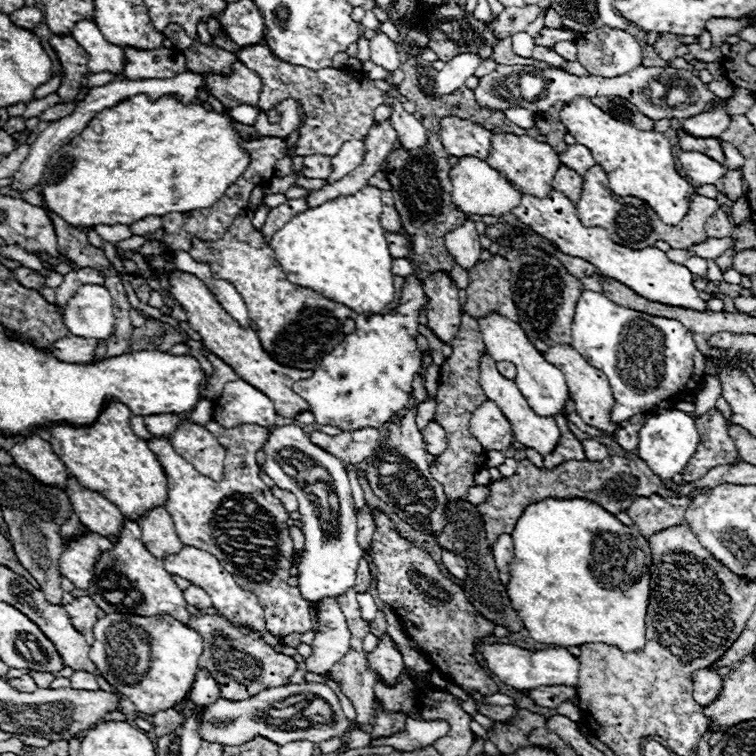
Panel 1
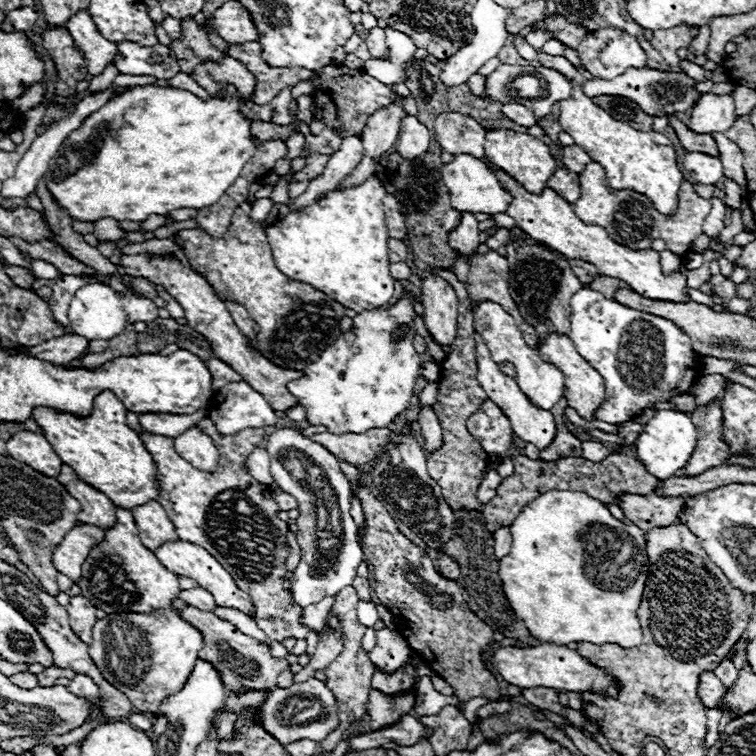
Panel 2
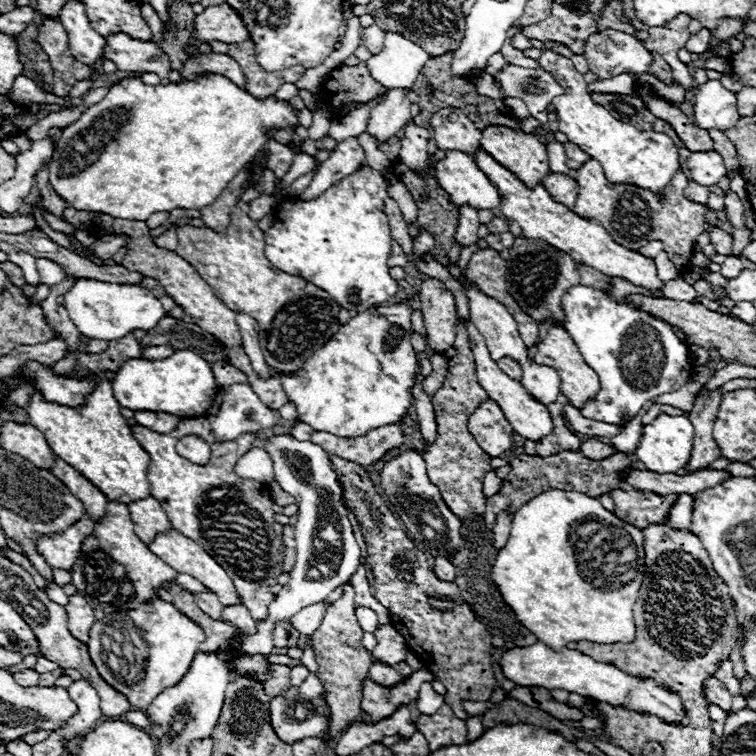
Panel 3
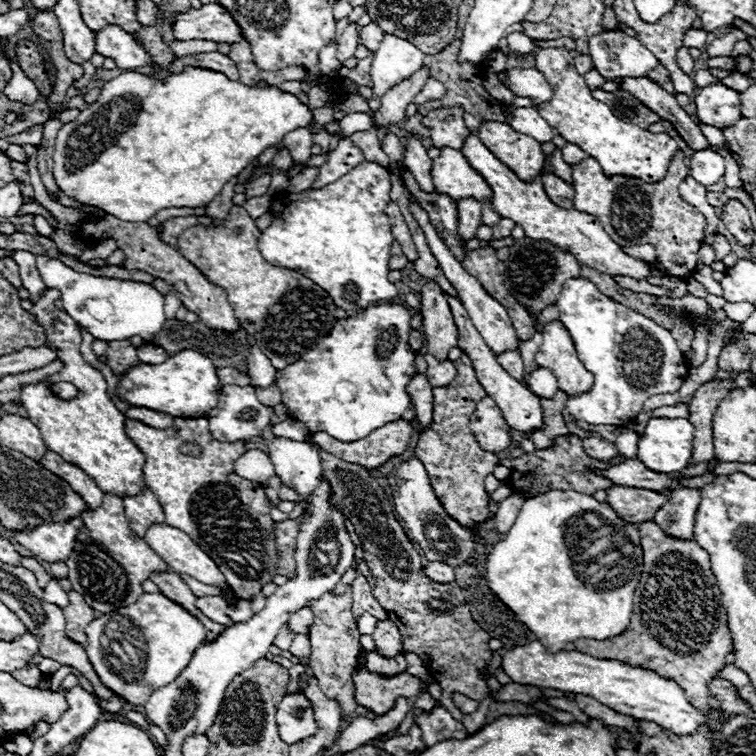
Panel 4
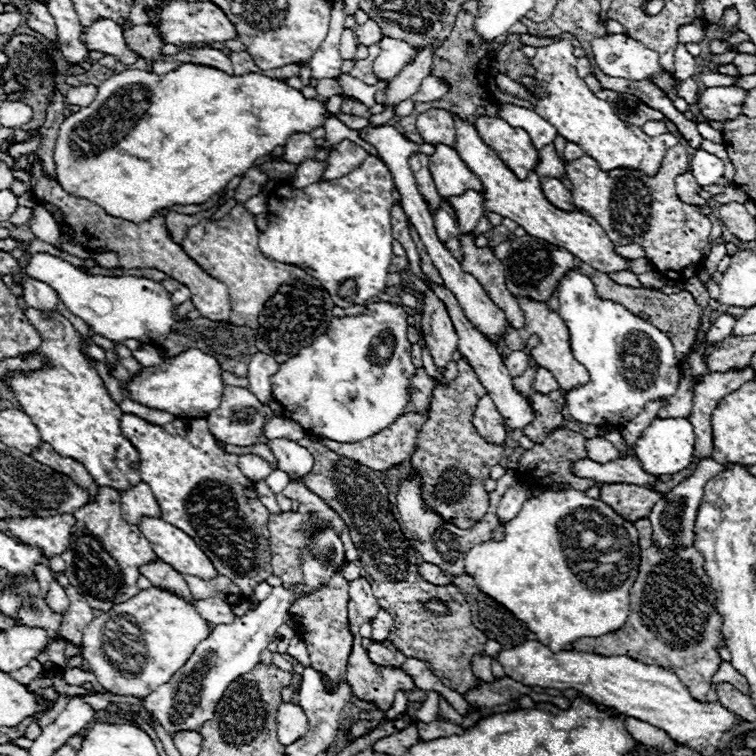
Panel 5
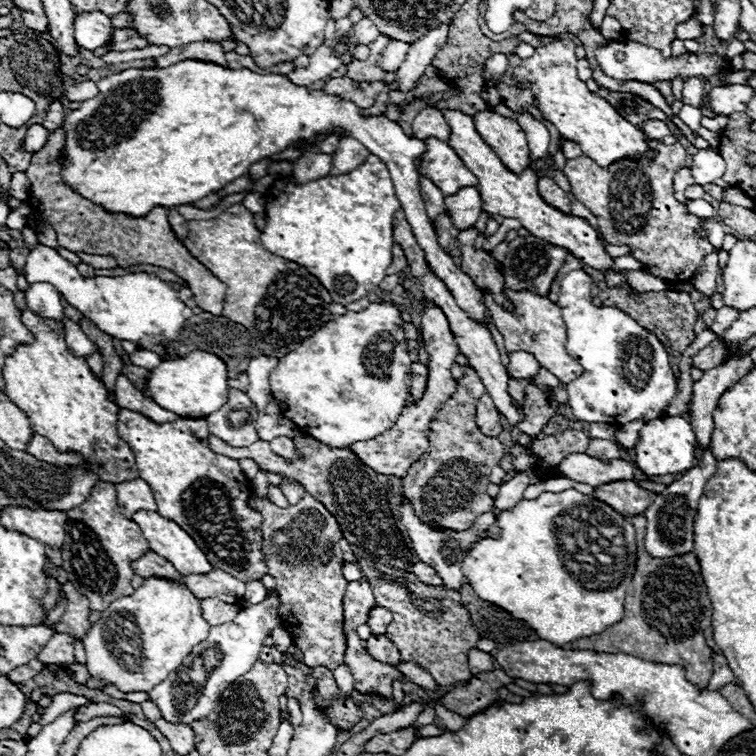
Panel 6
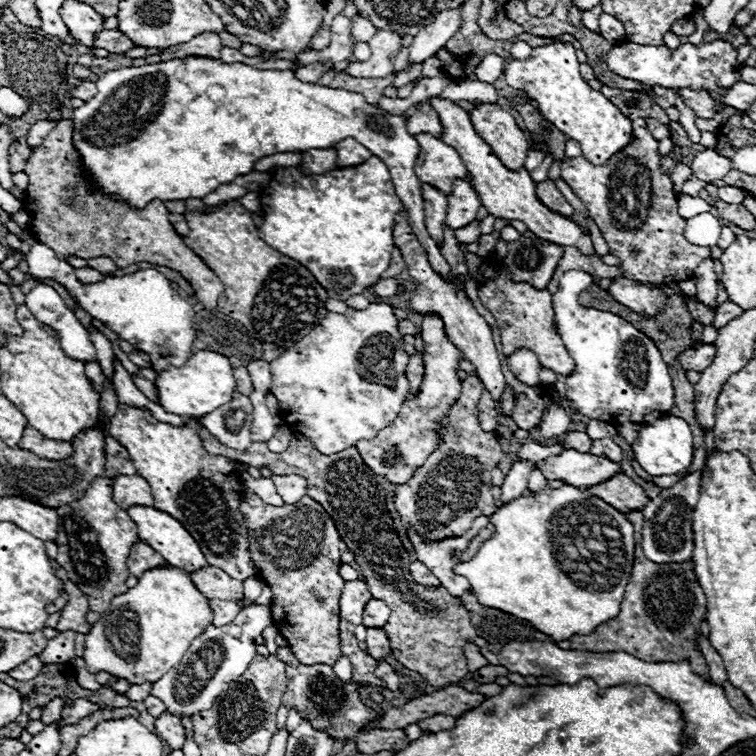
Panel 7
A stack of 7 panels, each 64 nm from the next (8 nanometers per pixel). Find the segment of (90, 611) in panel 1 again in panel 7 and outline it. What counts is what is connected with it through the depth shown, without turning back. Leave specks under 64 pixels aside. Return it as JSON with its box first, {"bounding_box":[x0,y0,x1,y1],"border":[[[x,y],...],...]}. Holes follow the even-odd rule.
{"bounding_box":[58,580,90,632],"border":[[[66,580],[64,582],[64,590],[66,594],[70,596],[68,604],[62,608],[60,612],[60,622],[58,622],[58,630],[64,632],[64,630],[74,630],[74,632],[88,632],[90,630],[90,624],[86,622],[86,612],[88,612],[88,596],[82,594],[82,590]]]}

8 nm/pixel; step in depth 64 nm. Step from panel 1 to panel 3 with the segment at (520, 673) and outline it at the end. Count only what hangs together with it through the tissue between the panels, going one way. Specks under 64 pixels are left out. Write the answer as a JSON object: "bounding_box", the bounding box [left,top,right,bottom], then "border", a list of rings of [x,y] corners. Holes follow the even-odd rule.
{"bounding_box":[500,642,690,726],"border":[[[536,642],[532,646],[512,648],[512,650],[504,652],[500,666],[502,666],[504,676],[518,686],[540,686],[540,688],[548,688],[548,690],[558,688],[558,690],[566,690],[566,692],[576,692],[580,696],[588,696],[598,702],[608,702],[612,706],[624,706],[628,710],[648,712],[668,724],[680,724],[680,726],[690,724],[686,710],[682,706],[682,698],[676,692],[658,686],[652,678],[634,678],[634,676],[622,672],[614,664],[596,662],[578,650],[564,648],[560,652],[554,652],[546,644]]]}

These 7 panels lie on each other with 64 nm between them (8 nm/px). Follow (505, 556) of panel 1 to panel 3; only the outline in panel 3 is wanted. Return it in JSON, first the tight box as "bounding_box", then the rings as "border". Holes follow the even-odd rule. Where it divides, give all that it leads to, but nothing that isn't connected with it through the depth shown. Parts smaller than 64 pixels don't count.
{"bounding_box":[492,510,514,550],"border":[[[502,510],[502,512],[500,512],[500,516],[496,518],[494,528],[492,528],[492,532],[494,532],[494,546],[496,546],[496,550],[500,550],[500,548],[506,544],[508,536],[510,536],[512,520],[514,520],[514,516],[512,516],[510,512],[506,512],[506,510]]]}

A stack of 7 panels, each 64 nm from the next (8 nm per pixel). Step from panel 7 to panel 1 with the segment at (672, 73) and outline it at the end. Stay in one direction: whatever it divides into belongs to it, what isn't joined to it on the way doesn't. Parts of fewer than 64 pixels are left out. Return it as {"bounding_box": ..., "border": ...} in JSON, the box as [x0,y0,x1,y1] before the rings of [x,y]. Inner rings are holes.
{"bounding_box":[576,28,642,78],"border":[[[596,28],[576,42],[578,62],[592,74],[614,78],[642,66],[642,48],[634,36],[616,28]]]}

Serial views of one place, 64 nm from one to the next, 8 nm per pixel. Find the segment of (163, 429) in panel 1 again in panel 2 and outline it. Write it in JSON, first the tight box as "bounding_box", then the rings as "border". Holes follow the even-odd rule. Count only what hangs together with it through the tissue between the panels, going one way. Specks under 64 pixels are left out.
{"bounding_box":[138,410,206,436],"border":[[[200,410],[198,414],[184,414],[184,416],[174,416],[174,414],[138,414],[140,426],[146,432],[160,434],[160,436],[176,436],[194,426],[200,418],[206,416],[206,410]]]}

